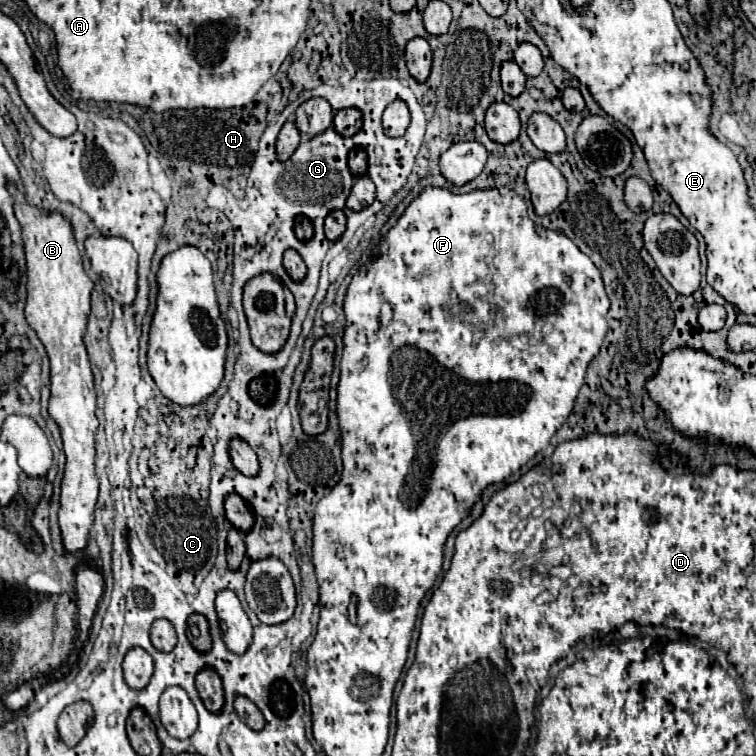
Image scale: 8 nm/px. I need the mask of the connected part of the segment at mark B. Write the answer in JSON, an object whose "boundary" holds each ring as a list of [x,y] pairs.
{"boundary":[[[13,196],[15,198],[15,216],[23,230],[23,244],[25,244],[25,256],[27,256],[27,306],[25,316],[27,324],[37,332],[39,340],[43,342],[47,356],[51,360],[51,398],[49,398],[49,416],[57,422],[63,438],[63,450],[67,456],[63,480],[61,480],[61,508],[59,508],[59,528],[63,538],[63,548],[69,554],[75,554],[83,550],[89,540],[89,528],[93,526],[93,510],[97,502],[97,488],[99,480],[95,476],[95,430],[99,426],[99,420],[95,416],[97,410],[97,396],[93,388],[93,372],[89,366],[87,350],[83,344],[83,334],[87,328],[87,316],[89,316],[89,296],[93,290],[91,278],[85,274],[81,264],[81,254],[75,246],[73,230],[67,220],[59,214],[47,214],[35,206],[31,206],[25,196]]]}

